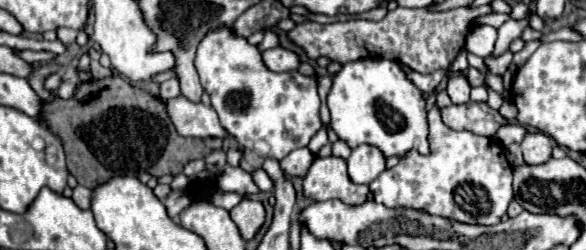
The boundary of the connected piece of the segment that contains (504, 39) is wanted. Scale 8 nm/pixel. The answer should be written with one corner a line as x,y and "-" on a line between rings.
528,16
522,22
516,20
508,20
498,28
498,40
496,40
496,48
494,48
494,56
500,56
502,52
508,50
510,42
520,38
520,32
528,26

